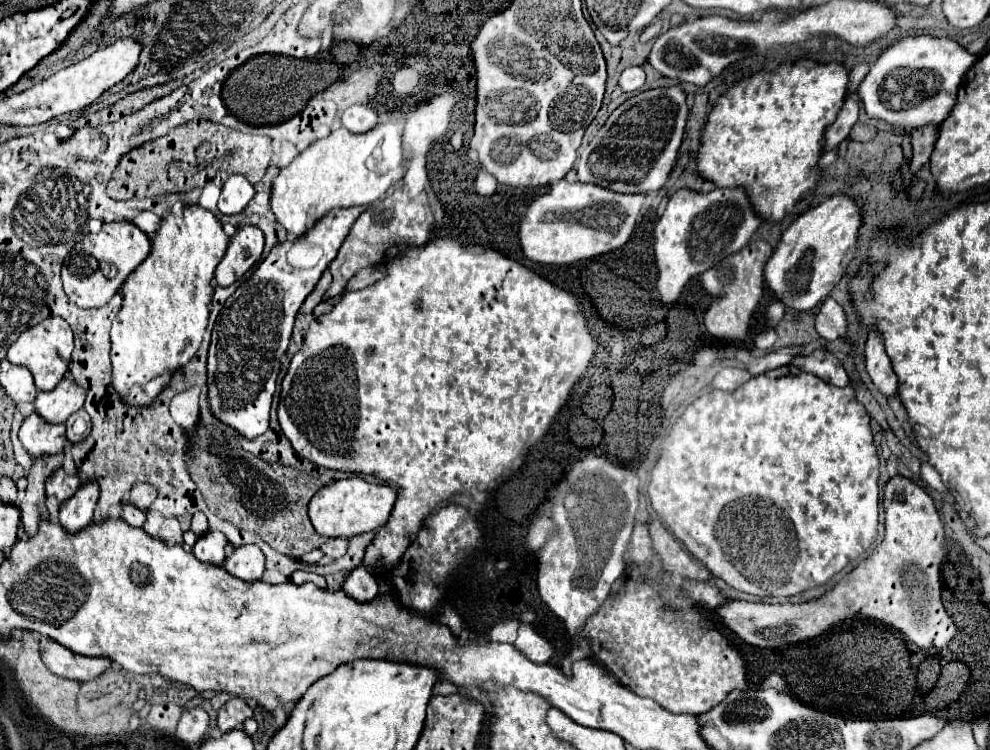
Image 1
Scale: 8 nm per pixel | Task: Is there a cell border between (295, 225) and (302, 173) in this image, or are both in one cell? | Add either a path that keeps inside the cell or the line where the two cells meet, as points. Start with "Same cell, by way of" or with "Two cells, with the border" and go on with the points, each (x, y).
Same cell, by way of (296, 198)

